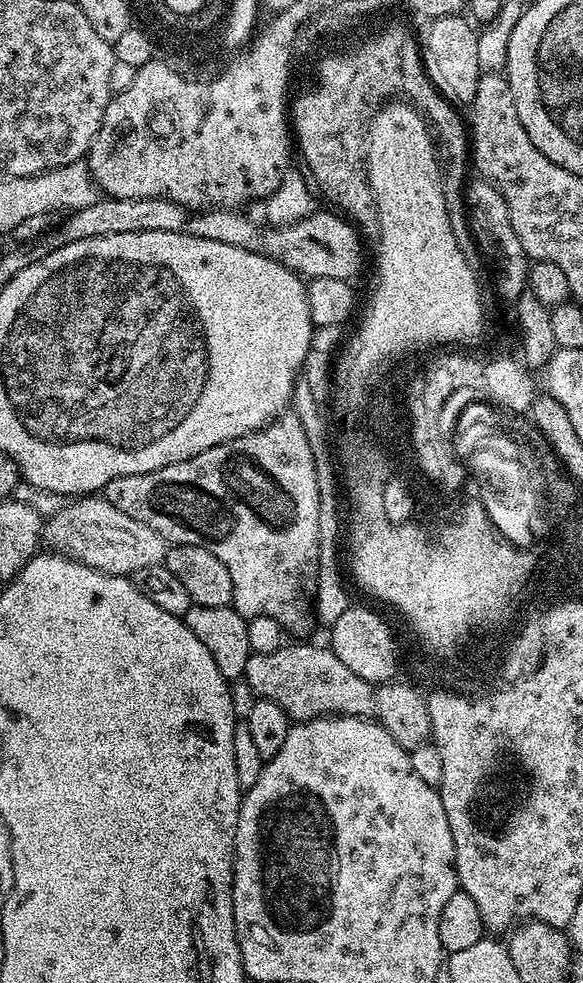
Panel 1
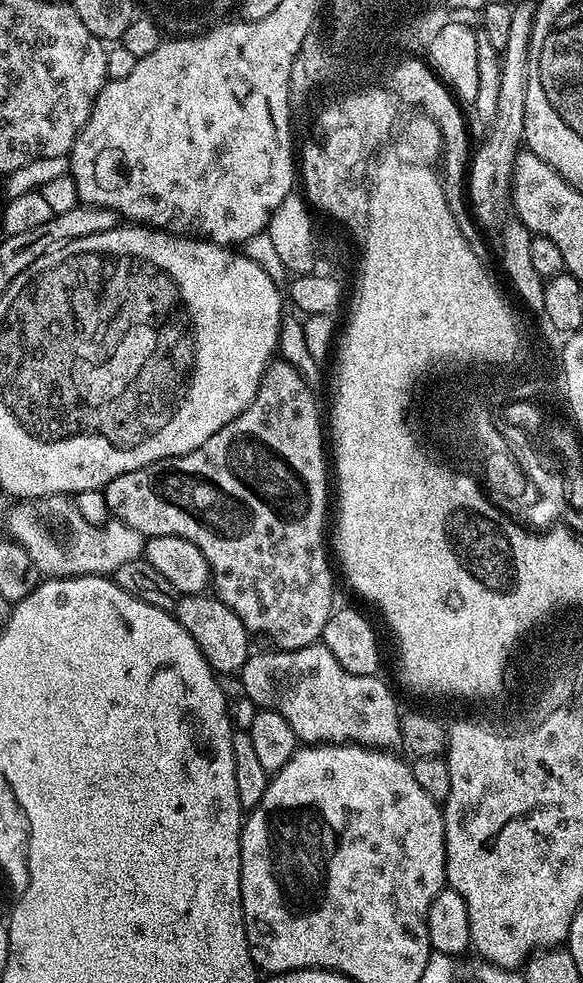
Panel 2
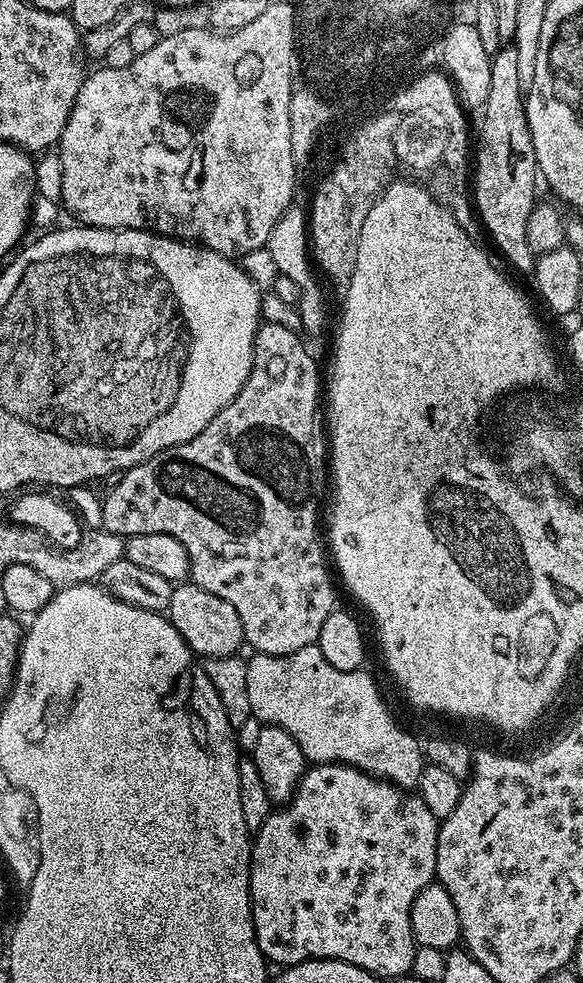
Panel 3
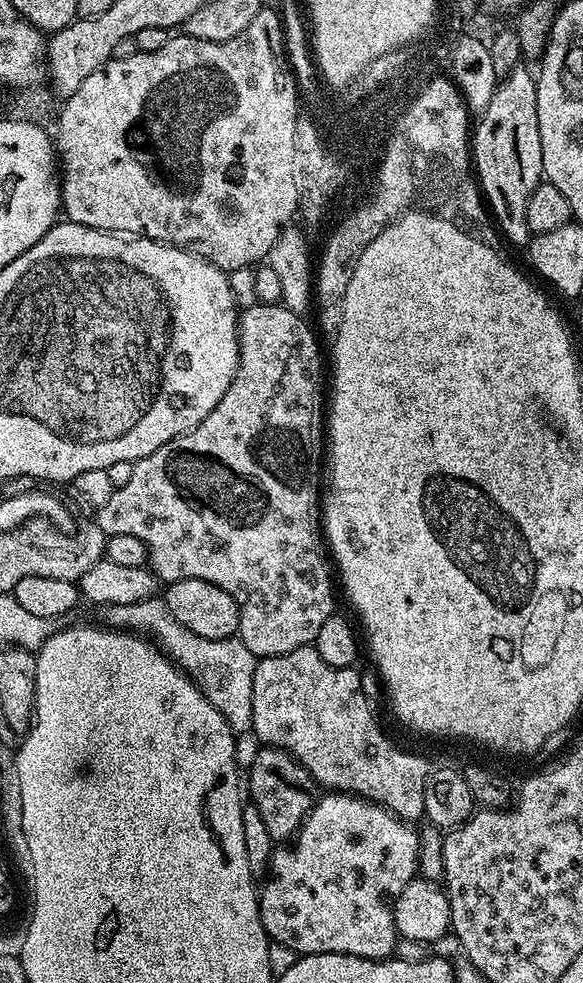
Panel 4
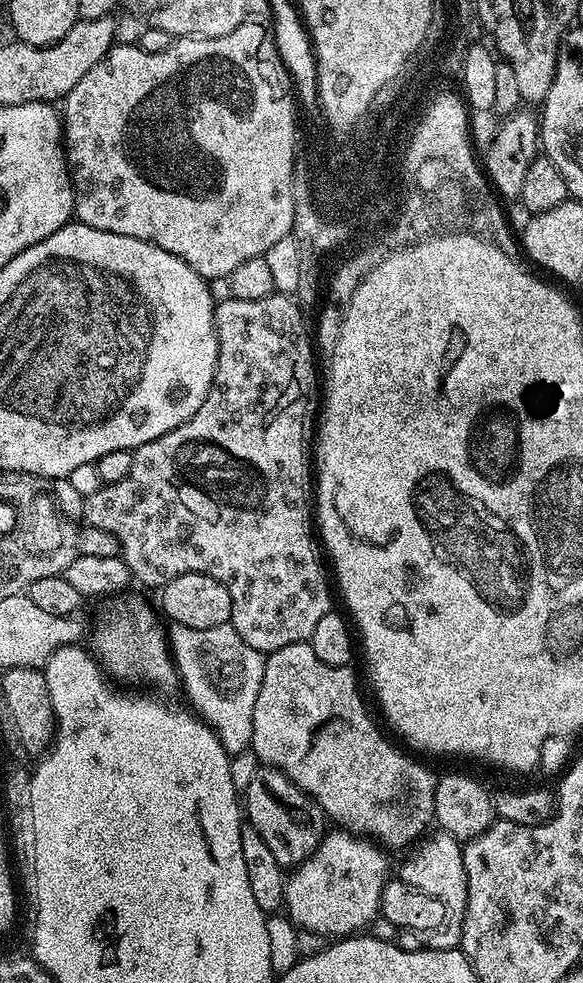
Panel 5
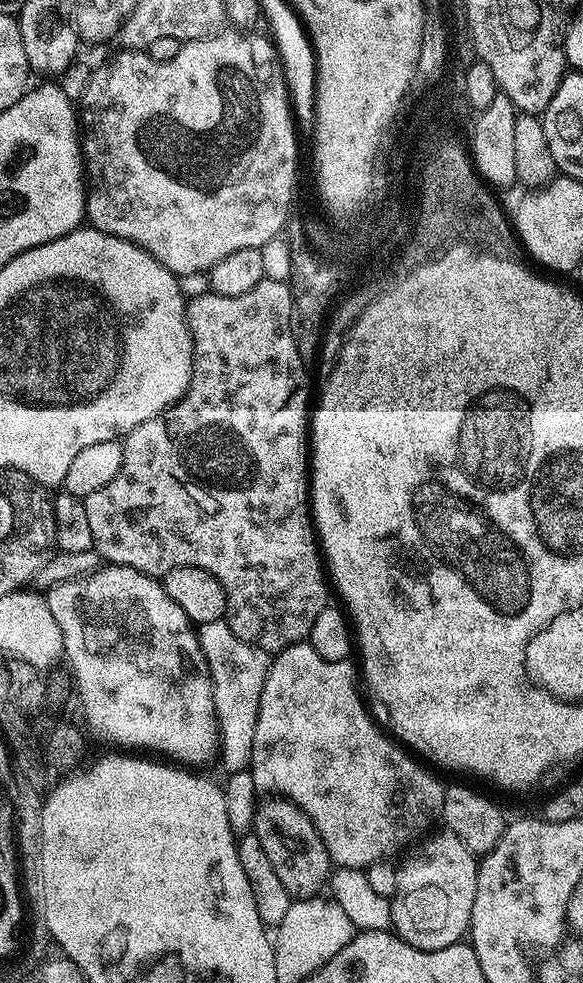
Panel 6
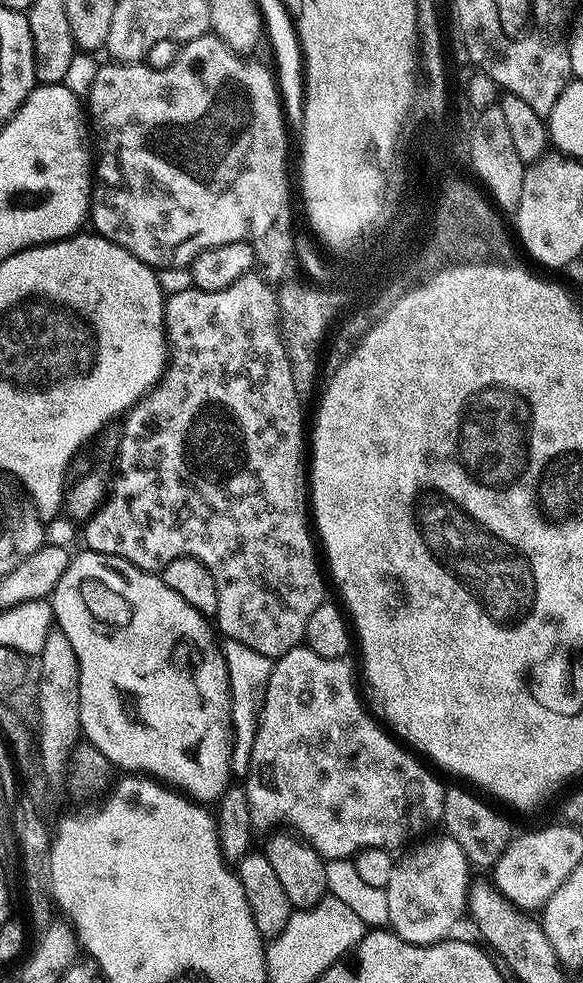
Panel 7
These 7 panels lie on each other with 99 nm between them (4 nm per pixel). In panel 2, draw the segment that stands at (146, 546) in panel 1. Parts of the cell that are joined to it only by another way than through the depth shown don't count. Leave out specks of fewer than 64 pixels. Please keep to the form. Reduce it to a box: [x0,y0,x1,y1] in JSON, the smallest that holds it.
[4,498,146,580]

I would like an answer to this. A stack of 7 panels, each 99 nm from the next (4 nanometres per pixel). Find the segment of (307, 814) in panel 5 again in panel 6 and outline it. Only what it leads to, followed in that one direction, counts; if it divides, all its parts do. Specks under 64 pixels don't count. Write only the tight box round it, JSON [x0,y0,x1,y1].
[252,794,334,900]

